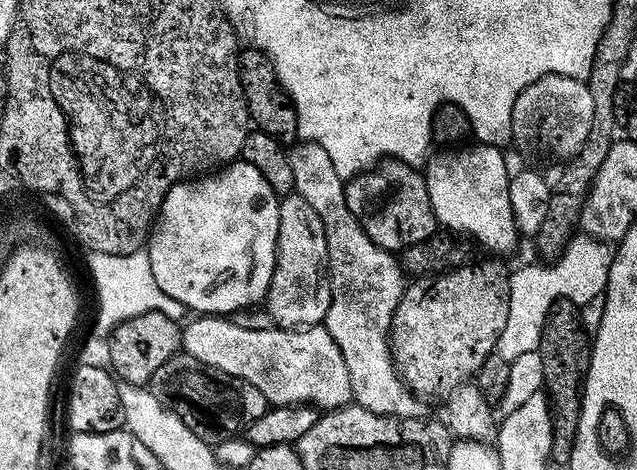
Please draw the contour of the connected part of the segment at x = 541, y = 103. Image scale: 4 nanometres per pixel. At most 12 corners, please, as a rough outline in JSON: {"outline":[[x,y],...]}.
{"outline":[[542,75],[514,99],[510,141],[567,163],[586,143],[586,81]]}

